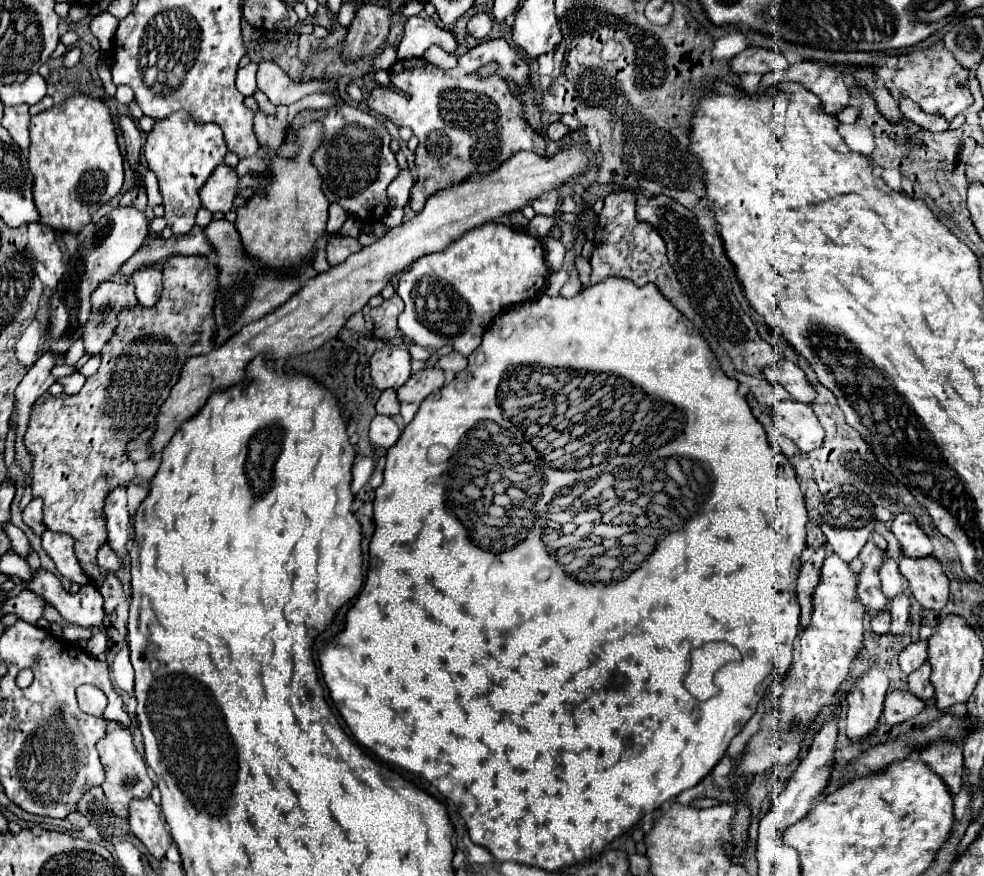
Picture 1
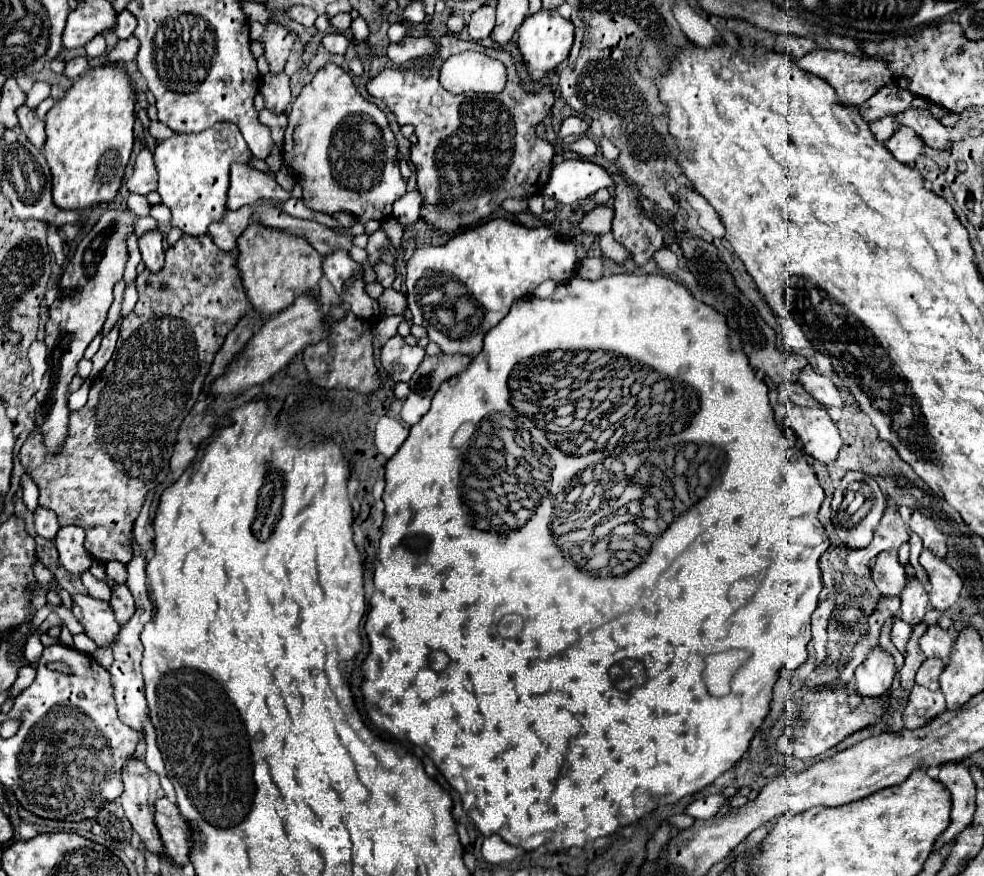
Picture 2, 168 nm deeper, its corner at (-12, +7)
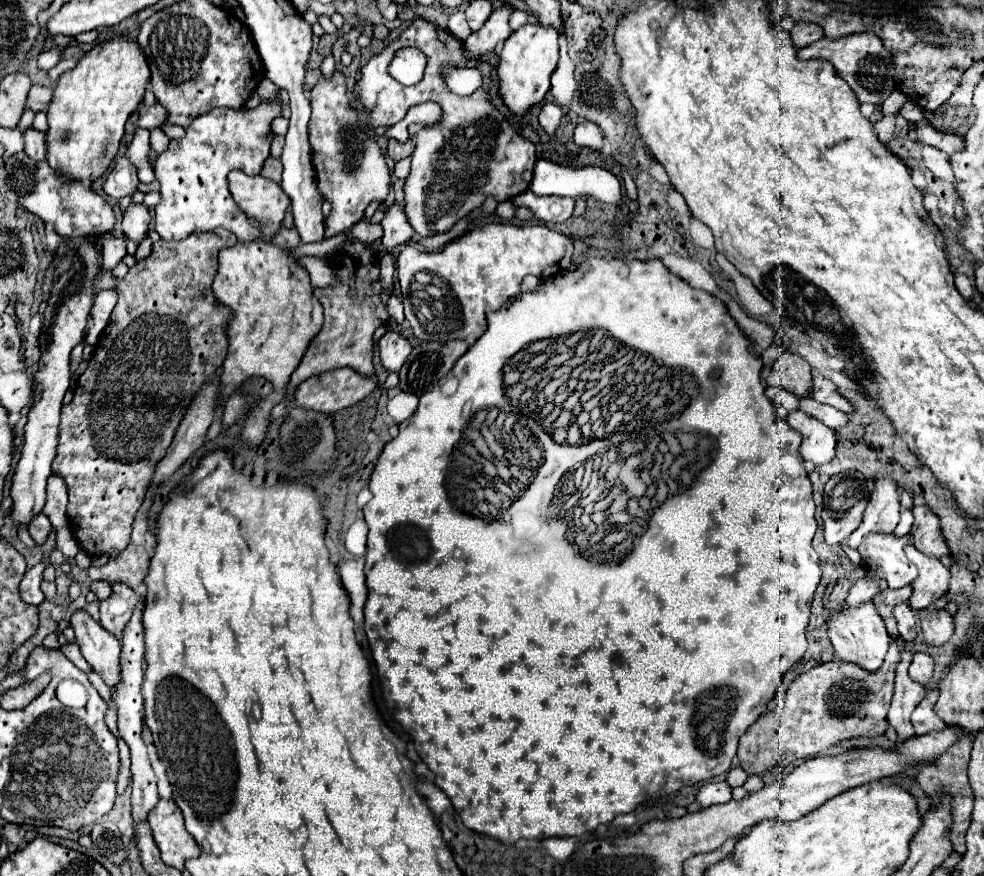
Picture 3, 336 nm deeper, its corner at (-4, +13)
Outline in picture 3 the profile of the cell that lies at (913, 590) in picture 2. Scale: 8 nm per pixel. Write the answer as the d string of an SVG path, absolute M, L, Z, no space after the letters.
M908 602L896 604L896 608L894 608L894 618L896 618L896 622L898 622L900 636L902 636L906 642L912 642L912 640L918 636L918 628L916 628L916 616L914 616L914 610L910 608L910 604L908 604Z

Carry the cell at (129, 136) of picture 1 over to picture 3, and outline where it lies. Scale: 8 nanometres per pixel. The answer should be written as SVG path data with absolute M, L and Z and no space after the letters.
M124 156L116 162L114 170L108 174L104 182L104 192L116 200L124 196L132 196L136 192L136 186L140 184L138 180L138 168Z

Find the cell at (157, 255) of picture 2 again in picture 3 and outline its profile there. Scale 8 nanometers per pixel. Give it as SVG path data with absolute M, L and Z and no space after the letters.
M130 204L124 212L124 234L128 240L142 242L148 236L148 226L152 222L152 216L144 204Z

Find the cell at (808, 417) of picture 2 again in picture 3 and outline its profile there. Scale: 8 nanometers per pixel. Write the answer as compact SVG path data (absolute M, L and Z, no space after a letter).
M794 410L786 416L786 424L802 434L800 444L800 456L814 466L822 466L834 458L836 448L836 430L824 426L814 416L808 416L806 412Z

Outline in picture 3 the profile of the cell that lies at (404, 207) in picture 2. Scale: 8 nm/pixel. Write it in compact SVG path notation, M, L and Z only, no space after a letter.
M392 204L388 210L386 210L386 216L384 220L380 222L382 226L382 242L384 246L392 252L396 246L408 242L412 236L414 236L414 230L408 222L408 216L404 212L404 208L400 204Z

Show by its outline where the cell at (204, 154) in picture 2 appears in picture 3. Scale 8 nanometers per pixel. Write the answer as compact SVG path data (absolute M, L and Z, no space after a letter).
M262 100L254 110L216 108L198 116L180 140L170 140L168 148L154 160L154 176L160 182L160 202L154 208L156 232L162 240L184 240L190 232L208 232L226 228L238 236L238 242L260 238L250 218L238 208L228 190L228 172L244 170L258 174L270 156L270 122L280 116L280 100Z

